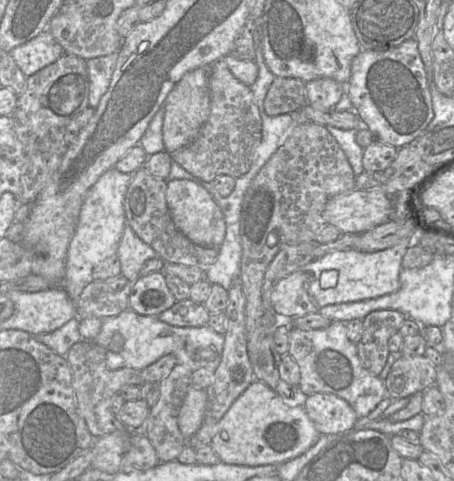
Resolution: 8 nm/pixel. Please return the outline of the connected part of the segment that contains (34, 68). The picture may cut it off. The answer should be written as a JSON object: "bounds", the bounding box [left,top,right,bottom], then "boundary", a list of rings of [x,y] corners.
{"bounds":[9,29,64,77],"boundary":[[[46,29],[28,42],[15,47],[9,53],[22,73],[29,77],[54,63],[64,54],[64,51]]]}

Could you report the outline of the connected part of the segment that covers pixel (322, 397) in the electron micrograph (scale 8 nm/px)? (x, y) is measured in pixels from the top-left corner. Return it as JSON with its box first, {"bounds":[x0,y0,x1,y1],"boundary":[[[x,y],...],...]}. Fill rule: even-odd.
{"bounds":[304,393,358,435],"boundary":[[[331,393],[307,396],[304,408],[320,435],[343,434],[350,431],[358,420],[353,408]]]}

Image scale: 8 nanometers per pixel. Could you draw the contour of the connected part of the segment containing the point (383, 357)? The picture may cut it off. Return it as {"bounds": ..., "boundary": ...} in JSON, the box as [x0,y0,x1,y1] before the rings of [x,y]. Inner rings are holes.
{"bounds":[357,310,407,376],"boundary":[[[377,310],[363,319],[363,336],[357,344],[358,357],[363,368],[376,376],[381,373],[390,353],[389,338],[407,318],[397,310]]]}

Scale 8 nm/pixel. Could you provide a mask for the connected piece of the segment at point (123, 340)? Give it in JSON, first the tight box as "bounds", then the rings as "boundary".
{"bounds":[93,309,224,371],"boundary":[[[131,309],[117,316],[101,319],[101,329],[93,340],[106,350],[105,361],[110,370],[134,368],[142,370],[159,358],[173,354],[177,364],[192,371],[208,368],[214,371],[220,364],[224,335],[215,332],[208,325],[199,327],[176,327],[162,322],[155,316],[144,316]]]}

